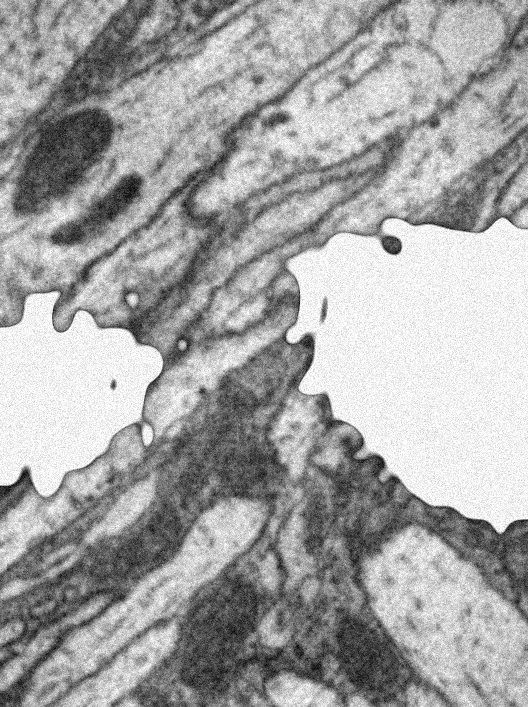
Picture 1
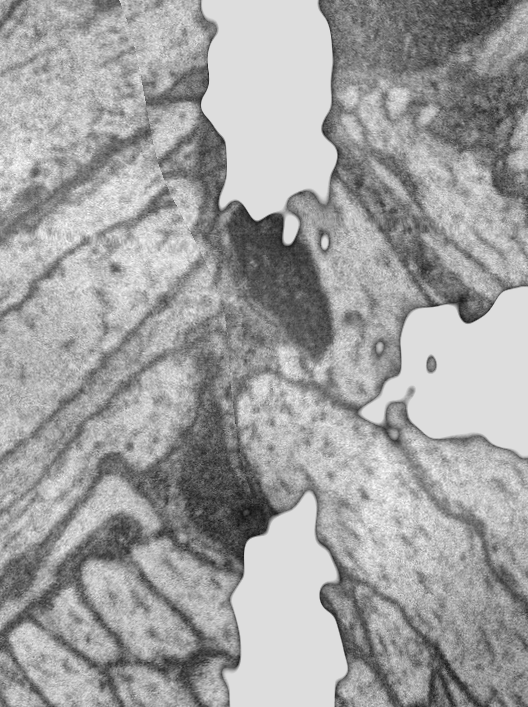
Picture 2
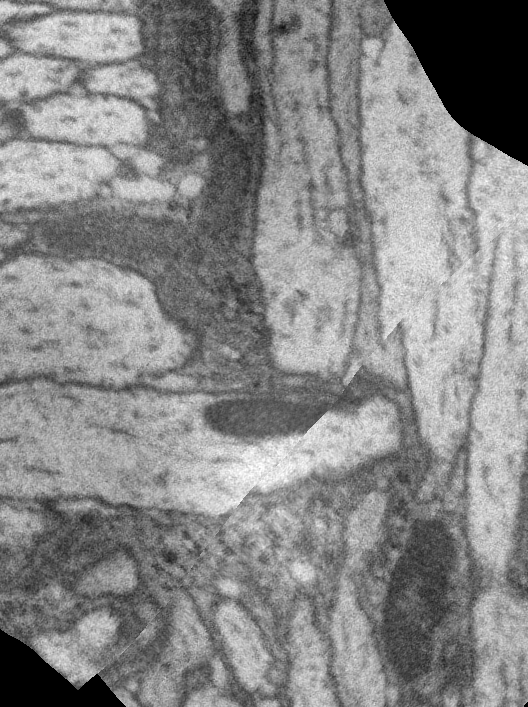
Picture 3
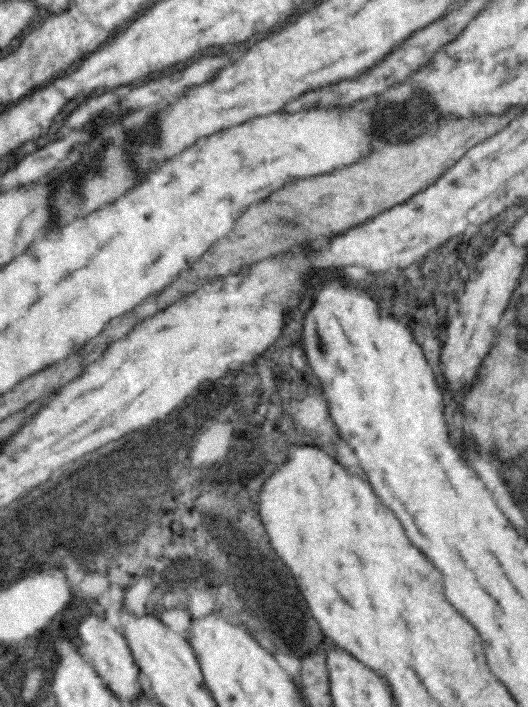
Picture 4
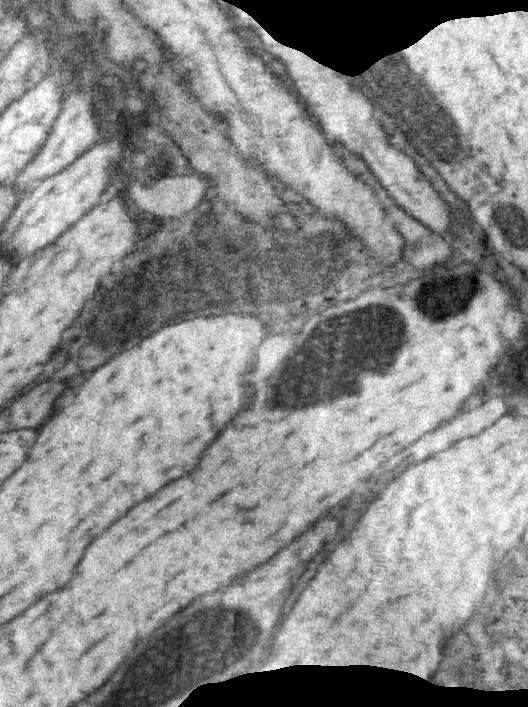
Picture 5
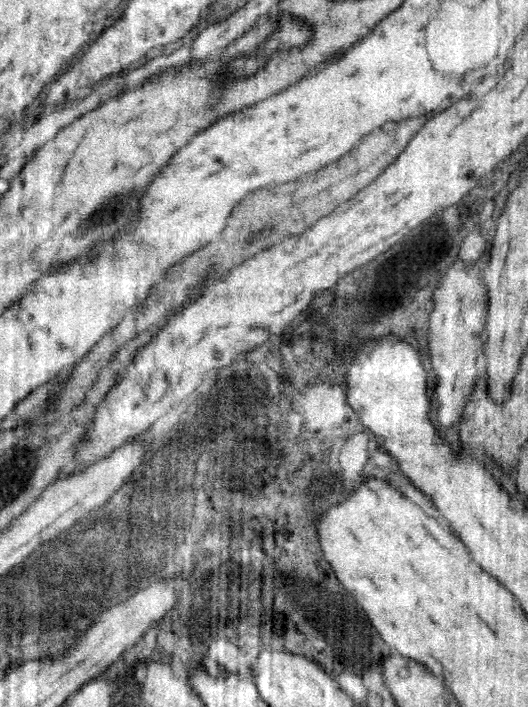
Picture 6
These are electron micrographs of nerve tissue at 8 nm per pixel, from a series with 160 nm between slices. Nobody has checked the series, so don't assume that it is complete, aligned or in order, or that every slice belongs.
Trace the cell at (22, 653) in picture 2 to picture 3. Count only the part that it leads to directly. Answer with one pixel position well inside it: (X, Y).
(93, 38)

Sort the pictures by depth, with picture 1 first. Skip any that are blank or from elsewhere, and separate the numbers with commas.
1, 6, 4, 3, 2, 5

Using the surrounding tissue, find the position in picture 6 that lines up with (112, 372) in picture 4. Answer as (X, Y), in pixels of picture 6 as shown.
(116, 394)

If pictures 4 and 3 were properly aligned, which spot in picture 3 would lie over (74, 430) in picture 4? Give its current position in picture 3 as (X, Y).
(293, 169)

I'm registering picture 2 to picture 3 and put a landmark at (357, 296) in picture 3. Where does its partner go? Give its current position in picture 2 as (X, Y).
(166, 343)

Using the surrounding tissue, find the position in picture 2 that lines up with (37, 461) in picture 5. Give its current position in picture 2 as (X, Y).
(370, 563)

